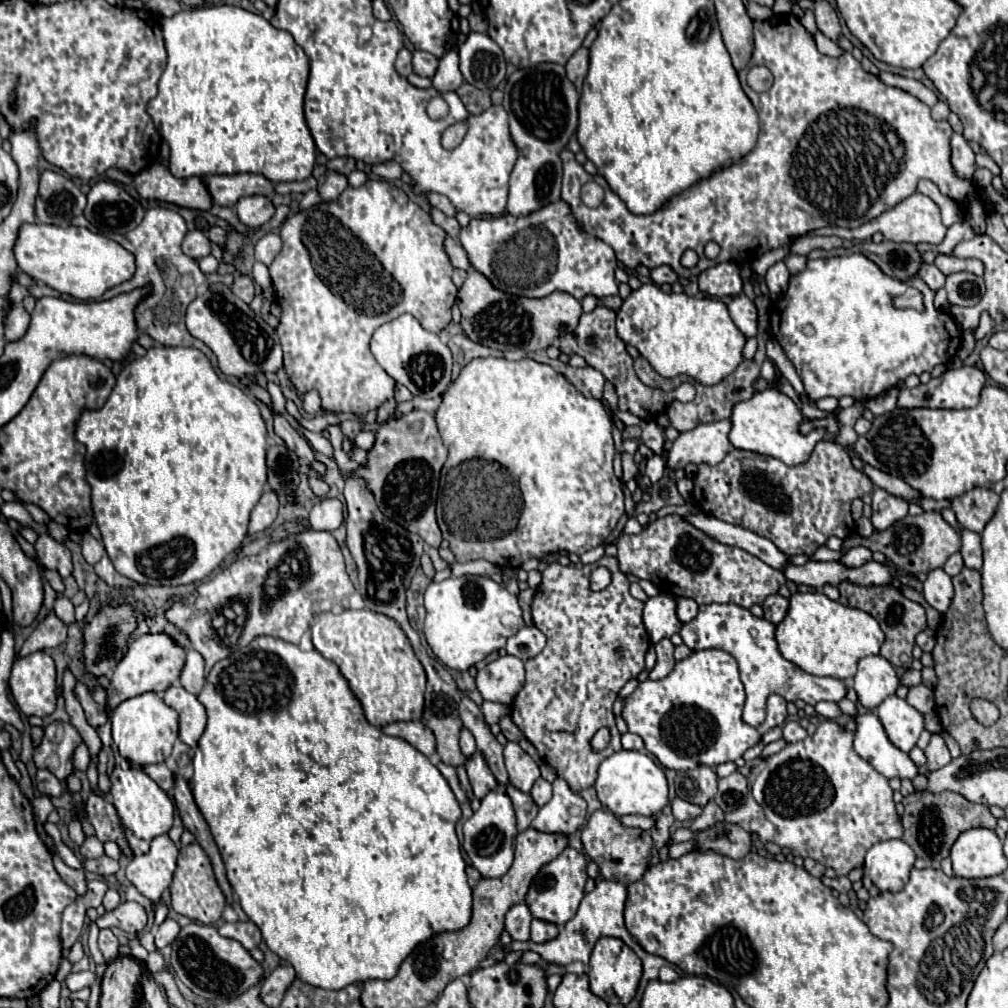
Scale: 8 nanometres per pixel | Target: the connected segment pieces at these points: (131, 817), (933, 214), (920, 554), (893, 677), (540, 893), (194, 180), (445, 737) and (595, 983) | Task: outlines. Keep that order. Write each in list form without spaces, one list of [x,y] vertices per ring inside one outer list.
[[[115,767],[111,771],[109,779],[111,779],[111,791],[109,791],[111,803],[115,805],[115,809],[121,817],[121,823],[129,831],[133,831],[141,839],[151,841],[153,837],[163,835],[171,829],[175,805],[173,805],[171,797],[149,775],[145,775],[141,769],[127,769],[125,771],[121,767]]]
[[[913,193],[911,197],[907,197],[905,201],[901,201],[899,205],[895,205],[893,209],[887,209],[885,213],[881,213],[879,217],[867,221],[865,225],[857,227],[857,229],[839,229],[839,227],[831,227],[831,229],[817,229],[811,235],[839,235],[843,239],[866,241],[871,238],[873,233],[883,233],[885,239],[889,241],[907,241],[907,243],[929,243],[929,245],[939,245],[945,237],[947,227],[941,223],[941,213],[939,207],[925,195],[921,193]]]
[[[933,511],[933,513],[915,515],[915,517],[907,515],[905,519],[897,521],[889,529],[885,529],[881,533],[873,533],[869,539],[863,539],[863,537],[855,535],[855,537],[849,537],[849,539],[843,541],[845,549],[857,547],[857,545],[865,545],[871,551],[881,551],[895,567],[899,567],[899,569],[903,569],[911,575],[917,575],[917,573],[929,573],[933,569],[941,567],[949,559],[949,555],[959,551],[961,535],[945,523],[941,513]]]
[[[869,655],[859,661],[859,669],[853,677],[853,689],[857,691],[863,707],[875,709],[885,697],[893,695],[897,687],[897,671],[885,657]]]
[[[567,847],[557,859],[547,863],[537,873],[537,877],[533,879],[533,883],[529,887],[525,903],[529,905],[533,917],[561,925],[575,915],[575,909],[577,909],[577,905],[585,893],[583,891],[585,881],[587,881],[587,859],[585,859],[585,855],[573,847]]]
[[[159,163],[137,173],[135,187],[139,195],[149,201],[165,201],[179,207],[203,211],[207,211],[213,205],[201,177],[173,177],[173,173]]]
[[[429,691],[425,695],[425,711],[421,721],[433,731],[437,741],[437,755],[445,765],[463,765],[465,755],[459,749],[459,729],[463,727],[455,709],[455,699],[445,693]]]
[[[601,937],[591,951],[587,977],[589,977],[591,991],[597,997],[607,1001],[609,1005],[627,1005],[637,993],[641,971],[643,971],[643,967],[641,967],[639,957],[627,945],[623,945],[623,941],[619,941],[615,937]]]

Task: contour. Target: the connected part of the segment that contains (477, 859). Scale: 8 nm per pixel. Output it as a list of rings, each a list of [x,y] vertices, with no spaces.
[[[489,791],[481,799],[481,807],[473,813],[471,819],[465,821],[463,825],[463,849],[467,851],[473,867],[481,875],[505,875],[513,863],[513,853],[515,853],[515,813],[511,799],[507,797],[505,791]]]

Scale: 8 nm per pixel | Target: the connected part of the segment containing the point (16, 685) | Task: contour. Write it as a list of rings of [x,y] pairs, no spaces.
[[[45,651],[31,653],[13,663],[9,689],[17,707],[27,715],[45,717],[57,705],[57,669]]]

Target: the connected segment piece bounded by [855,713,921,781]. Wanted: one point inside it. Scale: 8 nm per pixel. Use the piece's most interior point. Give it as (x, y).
(871, 742)

